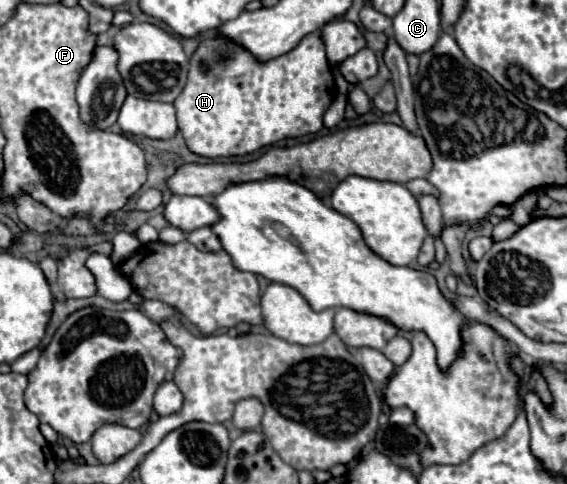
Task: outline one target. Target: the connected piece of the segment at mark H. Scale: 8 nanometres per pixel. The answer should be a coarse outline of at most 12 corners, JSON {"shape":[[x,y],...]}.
{"shape":[[321,34],[261,62],[199,42],[177,96],[187,148],[253,154],[317,134]]}

